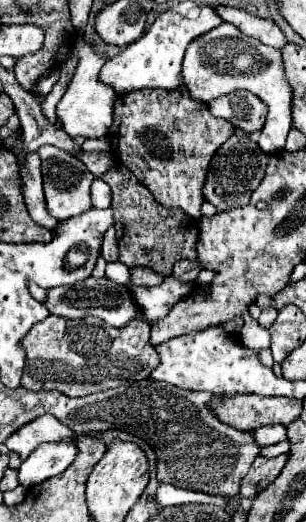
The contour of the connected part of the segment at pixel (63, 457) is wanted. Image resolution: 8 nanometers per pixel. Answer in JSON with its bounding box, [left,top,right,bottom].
[19,435,77,487]

